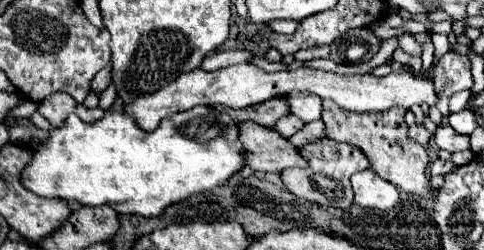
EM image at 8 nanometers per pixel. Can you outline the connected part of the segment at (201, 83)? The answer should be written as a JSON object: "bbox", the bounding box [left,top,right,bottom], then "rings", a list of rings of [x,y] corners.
{"bbox":[125,64,435,130],"rings":[[[235,64],[229,68],[221,68],[215,72],[207,72],[203,68],[197,68],[189,74],[181,74],[175,82],[169,86],[157,90],[157,94],[147,94],[137,98],[137,102],[131,102],[125,106],[125,112],[137,120],[137,124],[143,130],[155,130],[159,122],[175,112],[189,110],[197,104],[205,106],[231,106],[231,108],[247,108],[277,96],[287,96],[291,92],[309,92],[317,94],[321,98],[329,98],[337,102],[345,110],[353,112],[379,112],[387,110],[391,106],[403,106],[411,108],[413,104],[435,104],[435,92],[433,92],[433,82],[415,78],[409,72],[391,72],[385,78],[377,78],[373,74],[361,74],[361,76],[341,76],[335,72],[325,72],[325,70],[311,70],[311,68],[297,68],[297,70],[279,70],[279,72],[265,72],[257,68],[255,64]]]}

